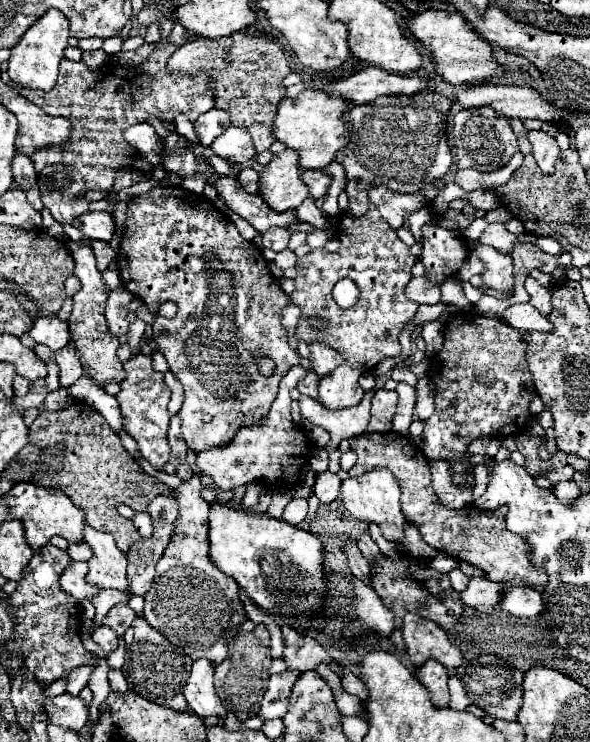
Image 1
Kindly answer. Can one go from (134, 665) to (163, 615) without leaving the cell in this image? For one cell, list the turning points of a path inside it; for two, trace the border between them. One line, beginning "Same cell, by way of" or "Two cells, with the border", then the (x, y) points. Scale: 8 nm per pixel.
Two cells, with the border (142, 616), (145, 617), (149, 626), (161, 632), (171, 644), (182, 648), (183, 652), (194, 661)

